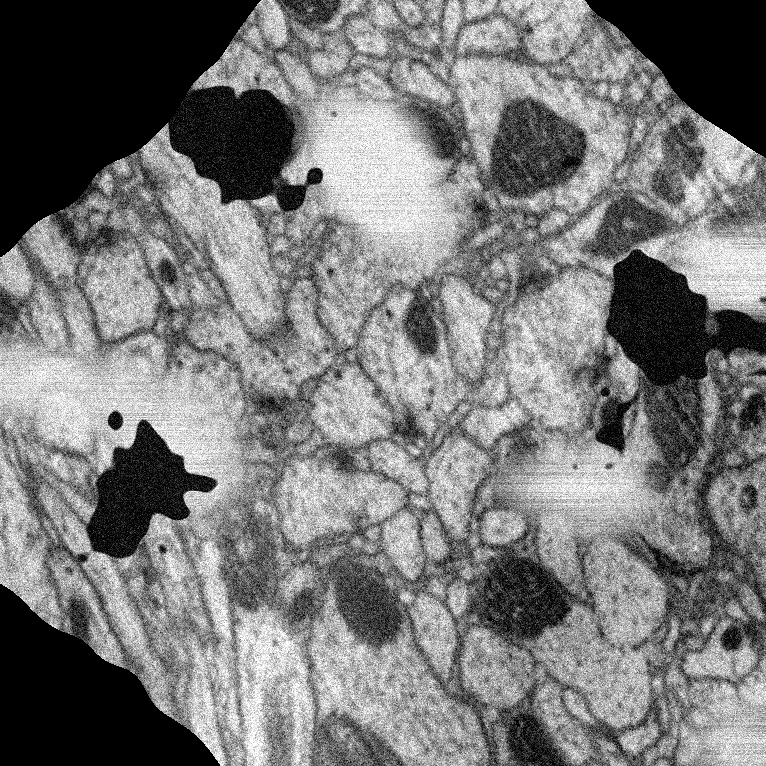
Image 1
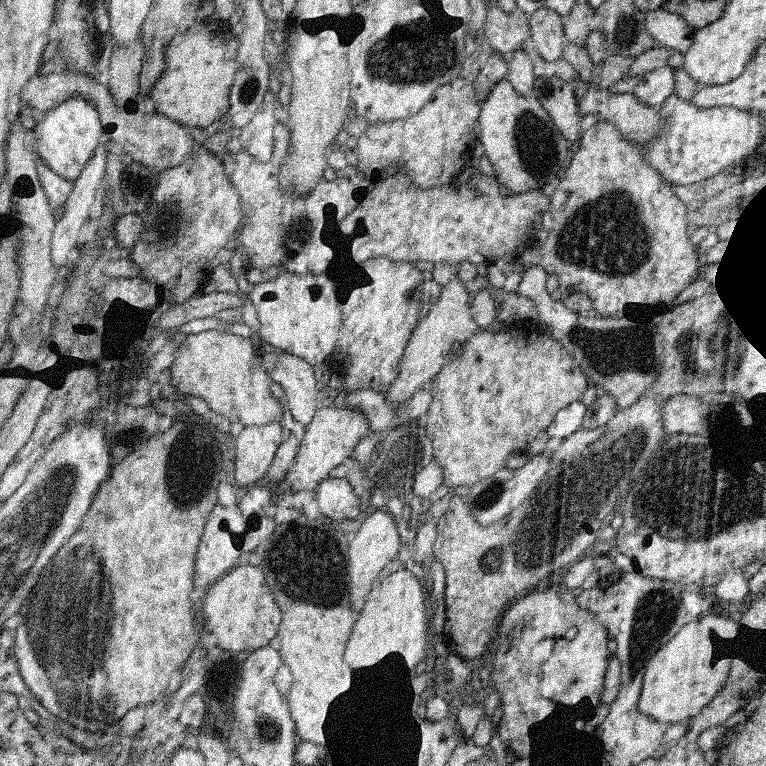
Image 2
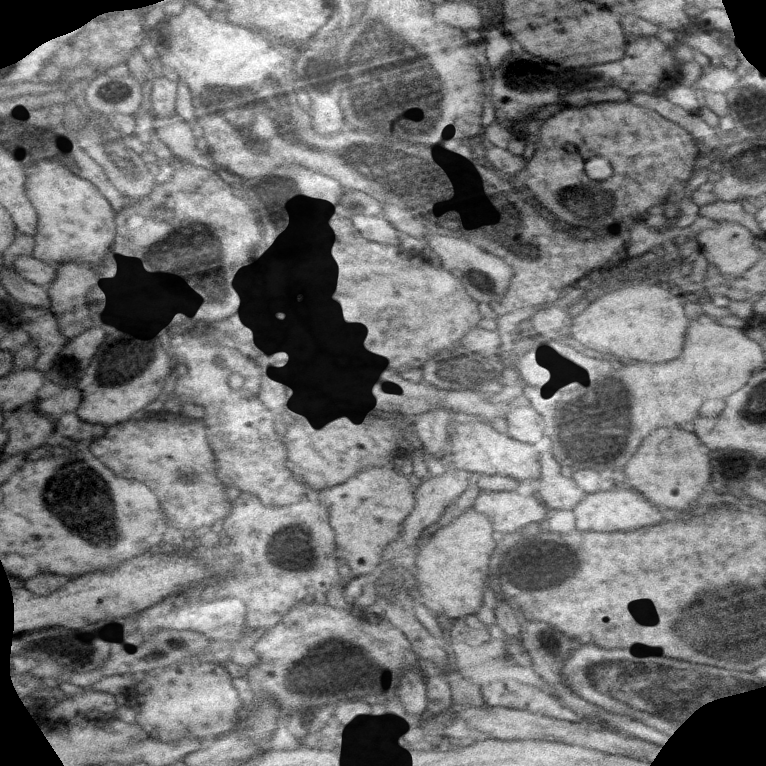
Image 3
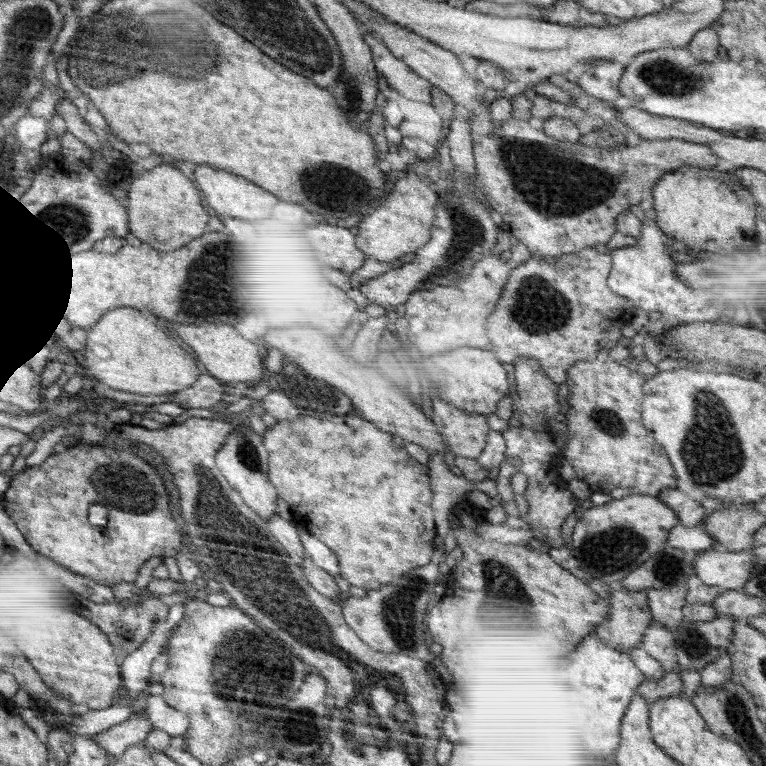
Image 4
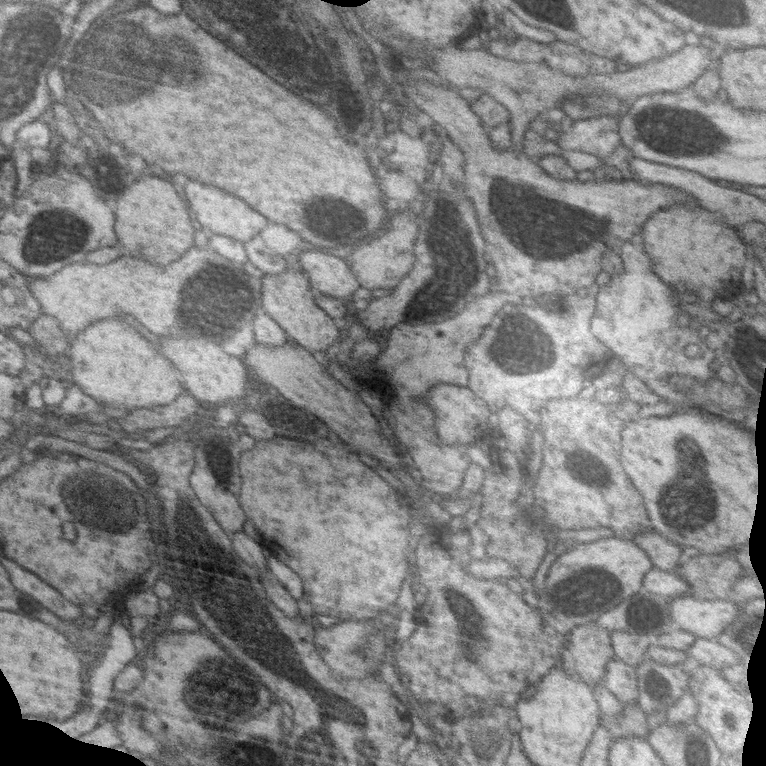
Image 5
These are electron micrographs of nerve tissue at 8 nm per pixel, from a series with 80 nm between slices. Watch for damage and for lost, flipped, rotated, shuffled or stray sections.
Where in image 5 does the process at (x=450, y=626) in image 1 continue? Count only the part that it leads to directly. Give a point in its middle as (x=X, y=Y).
(x=218, y=213)

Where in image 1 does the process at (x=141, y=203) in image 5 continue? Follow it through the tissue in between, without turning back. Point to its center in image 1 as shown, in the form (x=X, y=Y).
(x=494, y=669)

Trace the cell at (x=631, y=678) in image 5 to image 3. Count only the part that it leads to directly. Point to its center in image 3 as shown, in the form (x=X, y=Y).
(x=37, y=296)

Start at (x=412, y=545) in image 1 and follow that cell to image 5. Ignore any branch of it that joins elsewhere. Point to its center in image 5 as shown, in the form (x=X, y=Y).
(x=329, y=277)

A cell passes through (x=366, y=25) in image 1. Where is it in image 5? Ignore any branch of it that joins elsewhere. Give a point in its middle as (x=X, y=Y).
(x=704, y=618)

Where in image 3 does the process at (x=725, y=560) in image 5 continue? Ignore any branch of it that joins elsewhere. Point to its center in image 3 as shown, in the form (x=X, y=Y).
(x=27, y=430)

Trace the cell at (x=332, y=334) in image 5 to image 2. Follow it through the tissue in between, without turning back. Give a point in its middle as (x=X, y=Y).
(x=330, y=439)

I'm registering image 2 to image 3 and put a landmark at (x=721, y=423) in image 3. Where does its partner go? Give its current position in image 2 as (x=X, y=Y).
(x=260, y=677)

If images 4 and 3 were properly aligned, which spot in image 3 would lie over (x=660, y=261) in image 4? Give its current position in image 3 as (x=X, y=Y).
(x=208, y=644)

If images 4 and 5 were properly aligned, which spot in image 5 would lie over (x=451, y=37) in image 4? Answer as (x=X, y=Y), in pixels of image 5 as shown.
(x=451, y=74)

